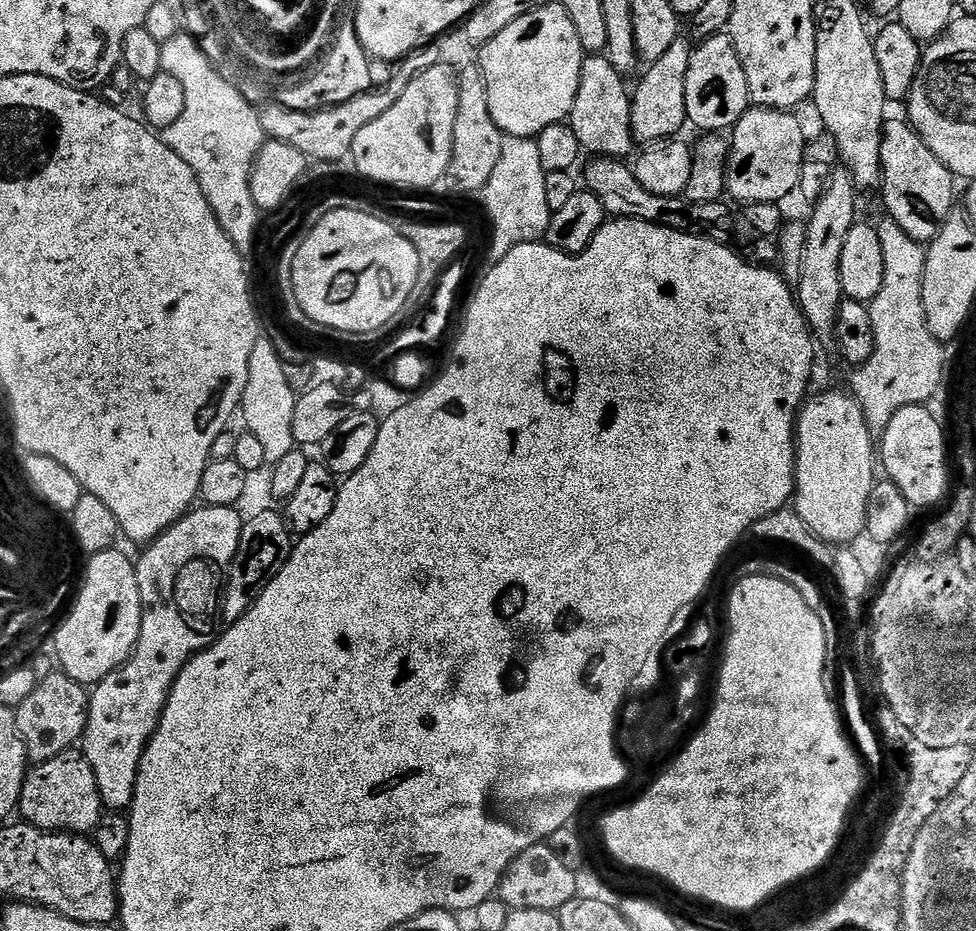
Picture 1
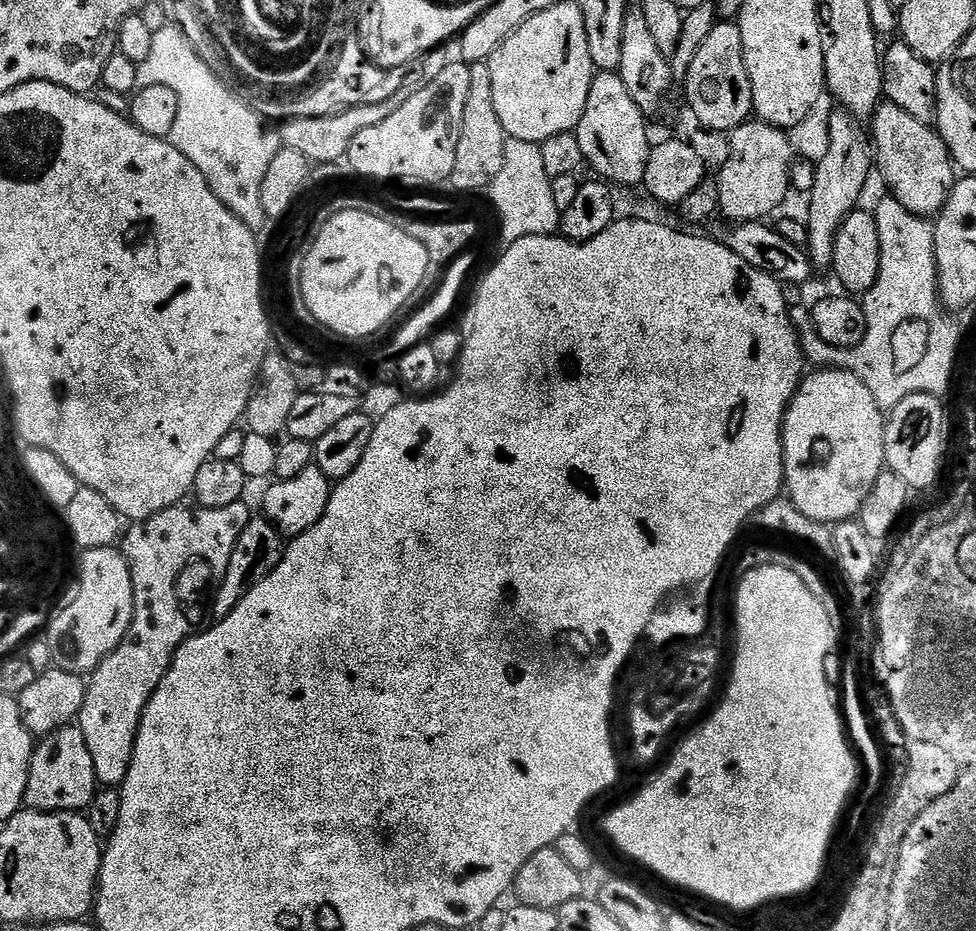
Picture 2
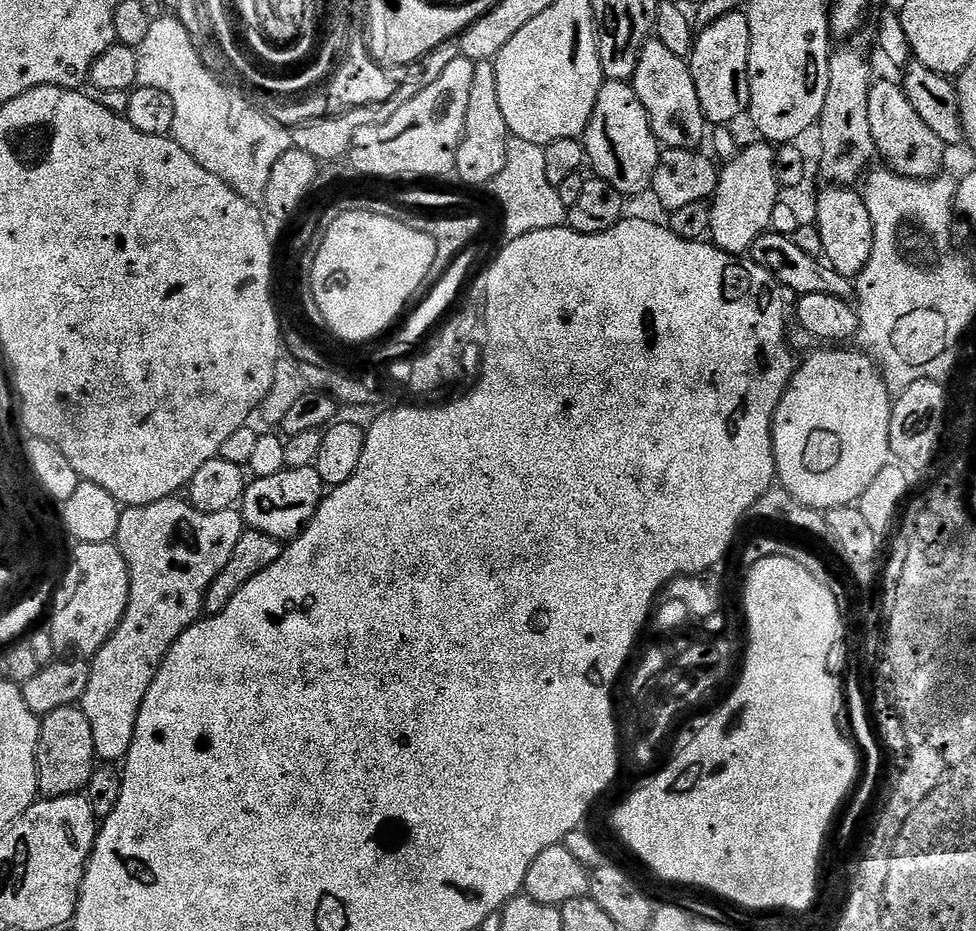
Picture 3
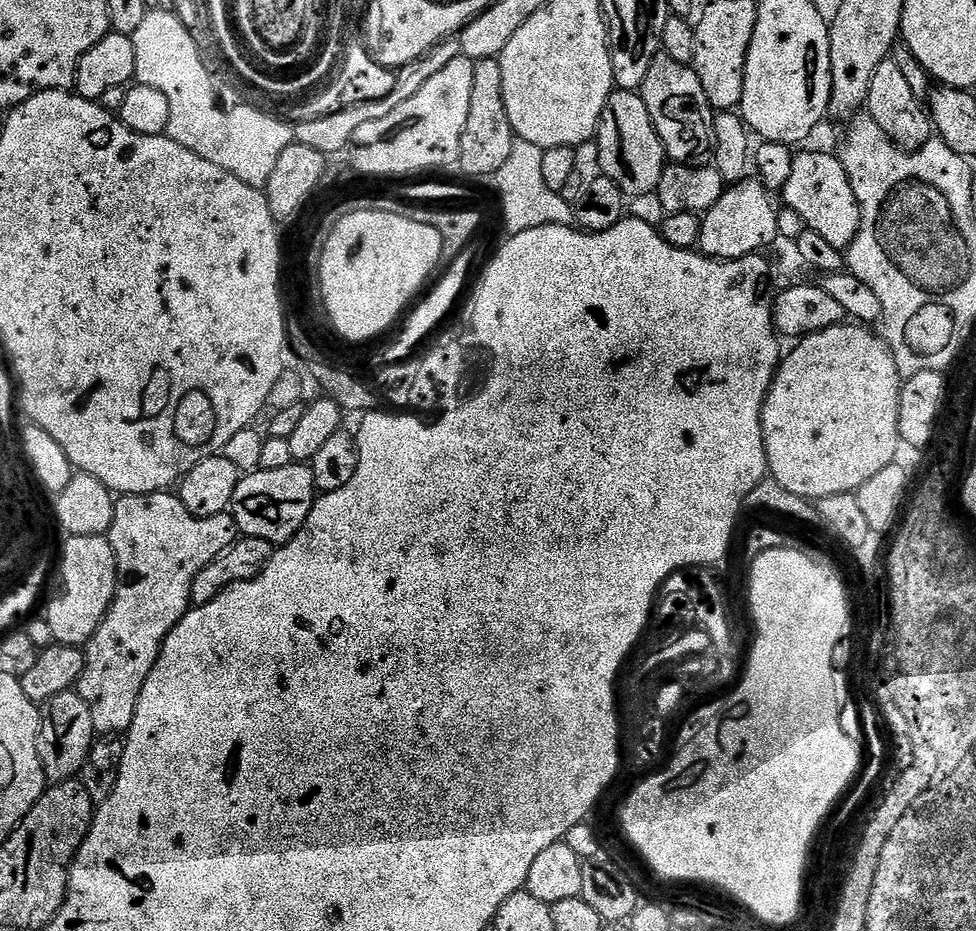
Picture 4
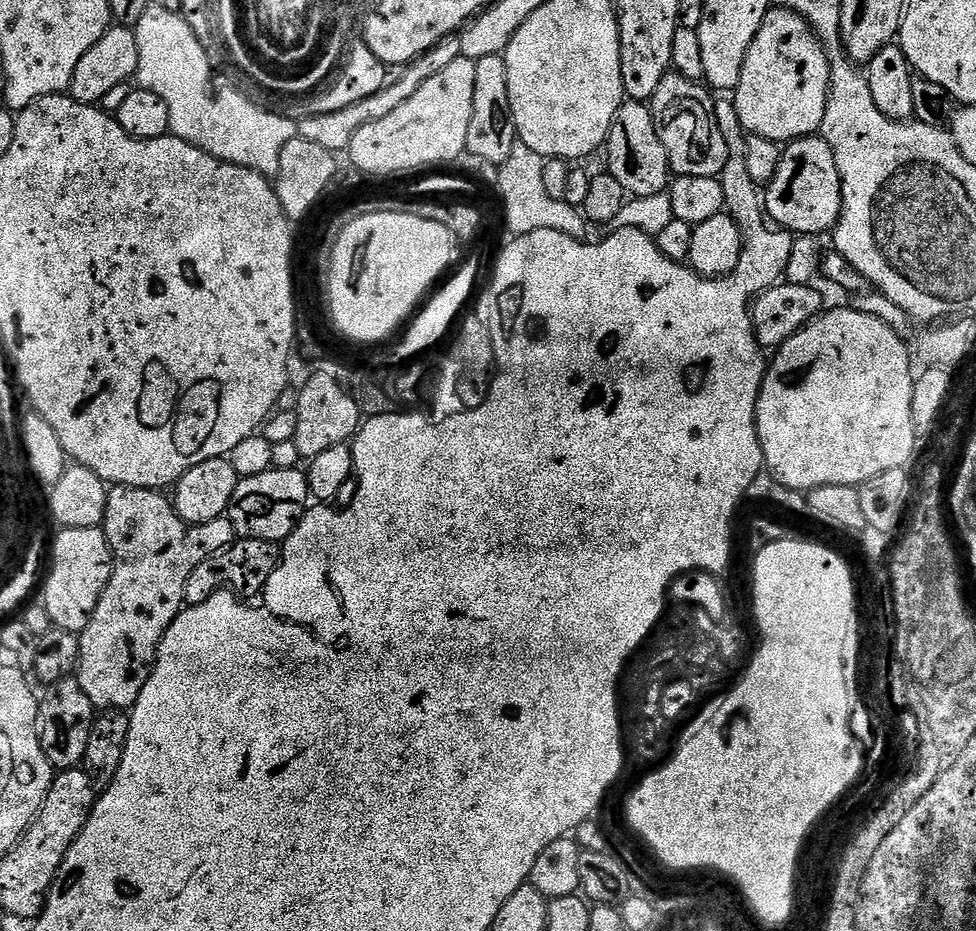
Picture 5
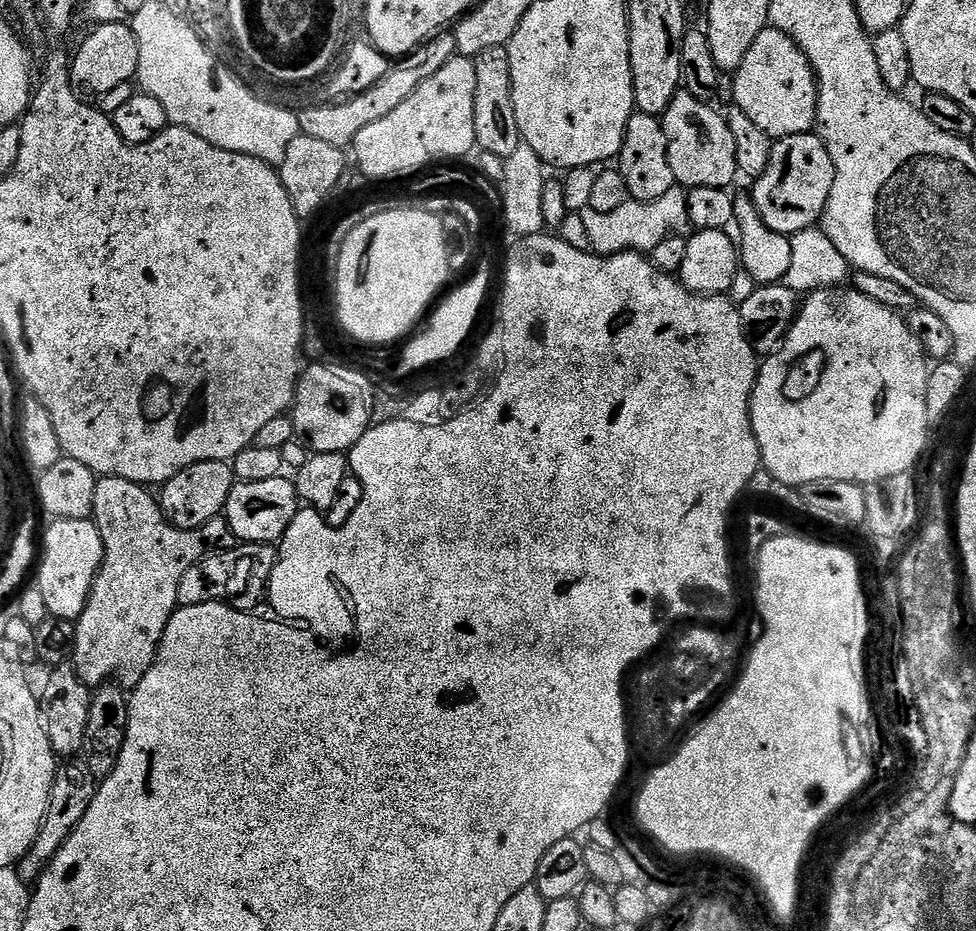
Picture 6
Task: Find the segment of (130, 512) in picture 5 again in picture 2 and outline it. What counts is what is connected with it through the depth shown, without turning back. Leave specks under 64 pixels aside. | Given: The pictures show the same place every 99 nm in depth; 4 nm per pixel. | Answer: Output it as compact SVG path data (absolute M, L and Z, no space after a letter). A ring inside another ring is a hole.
M247 503L221 508L177 506L164 508L145 520L137 520L123 533L122 551L130 566L130 578L134 586L134 614L132 624L122 643L108 655L87 677L88 693L82 702L78 726L90 746L90 758L94 758L96 779L105 788L116 788L124 783L130 770L134 742L142 714L162 678L170 670L174 654L191 636L205 627L204 611L210 608L210 597L224 580L226 566L230 566L230 554L238 546L242 530L246 530L250 513Z

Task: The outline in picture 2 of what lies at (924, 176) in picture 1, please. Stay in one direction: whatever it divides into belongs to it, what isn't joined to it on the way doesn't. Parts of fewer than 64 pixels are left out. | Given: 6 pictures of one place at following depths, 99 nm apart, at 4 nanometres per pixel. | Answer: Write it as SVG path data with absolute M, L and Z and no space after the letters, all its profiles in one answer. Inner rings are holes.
M881 103L870 117L870 139L874 145L874 164L892 187L891 195L915 216L932 218L943 208L956 185L957 169L946 142L932 124L923 124L906 114L902 106Z

